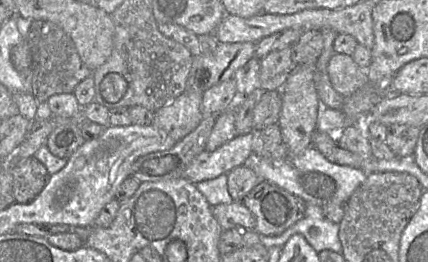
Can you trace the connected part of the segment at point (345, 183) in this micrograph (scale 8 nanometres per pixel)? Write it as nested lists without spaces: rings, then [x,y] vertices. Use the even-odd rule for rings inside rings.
[[[310,146],[298,156],[287,156],[283,160],[271,160],[250,156],[250,166],[260,179],[275,184],[300,197],[306,204],[322,208],[328,205],[345,205],[352,193],[366,179],[367,174],[357,168],[342,166],[328,161],[315,147]]]

